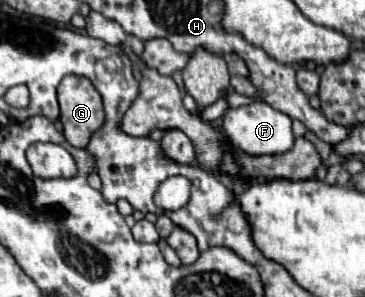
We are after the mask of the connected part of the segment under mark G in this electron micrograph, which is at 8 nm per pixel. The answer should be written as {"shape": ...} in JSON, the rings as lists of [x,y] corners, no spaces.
{"shape":[[[67,75],[57,87],[57,97],[65,139],[73,147],[87,147],[91,135],[105,119],[99,91],[85,77]]]}

